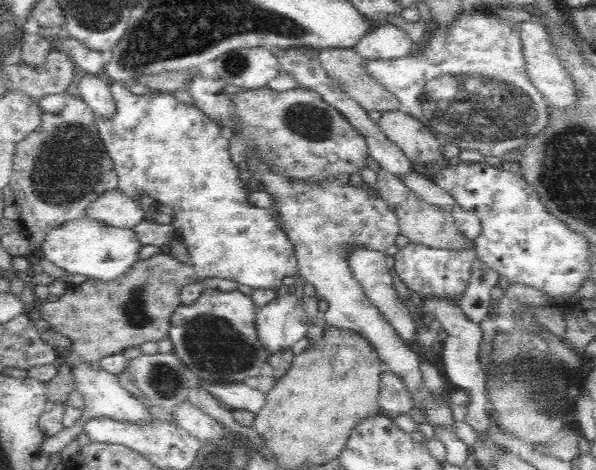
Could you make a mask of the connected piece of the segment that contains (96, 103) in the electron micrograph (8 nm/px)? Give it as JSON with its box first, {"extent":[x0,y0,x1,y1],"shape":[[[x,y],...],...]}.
{"extent":[78,72,116,117],"shape":[[[88,72],[78,82],[80,98],[90,107],[94,114],[111,117],[116,110],[110,82],[104,75],[90,75]]]}

